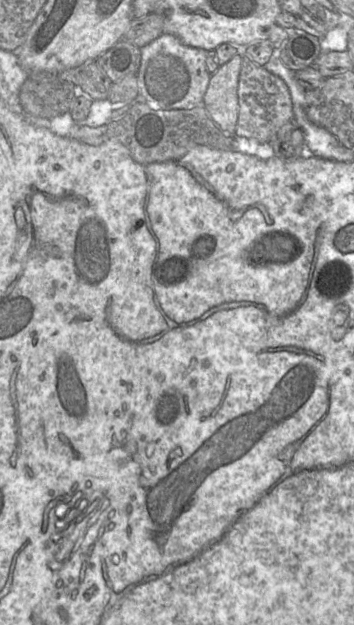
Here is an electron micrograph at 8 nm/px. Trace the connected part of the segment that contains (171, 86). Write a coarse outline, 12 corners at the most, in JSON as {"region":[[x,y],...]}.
{"region":[[163,33],[140,48],[139,99],[153,110],[203,102],[207,50]]}

